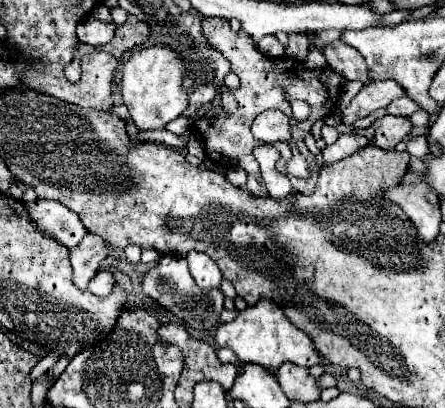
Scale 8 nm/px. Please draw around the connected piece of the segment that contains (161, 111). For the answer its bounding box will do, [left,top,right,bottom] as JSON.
[121,46,187,132]

